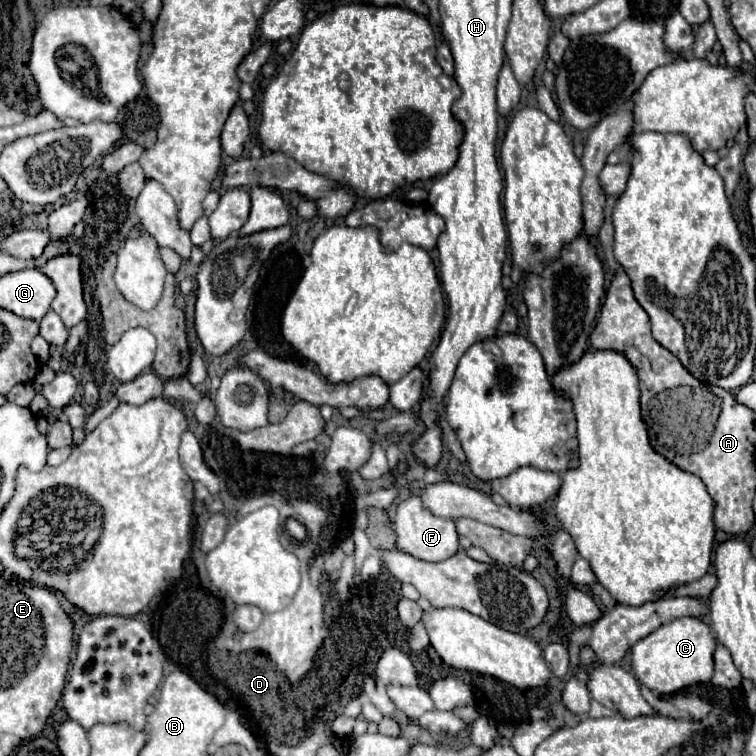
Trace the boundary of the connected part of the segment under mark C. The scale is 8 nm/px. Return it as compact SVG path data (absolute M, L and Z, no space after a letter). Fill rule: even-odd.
M696 617L674 619L632 645L632 671L644 687L660 695L670 695L694 683L708 683L714 673L714 645L712 629L704 621Z

